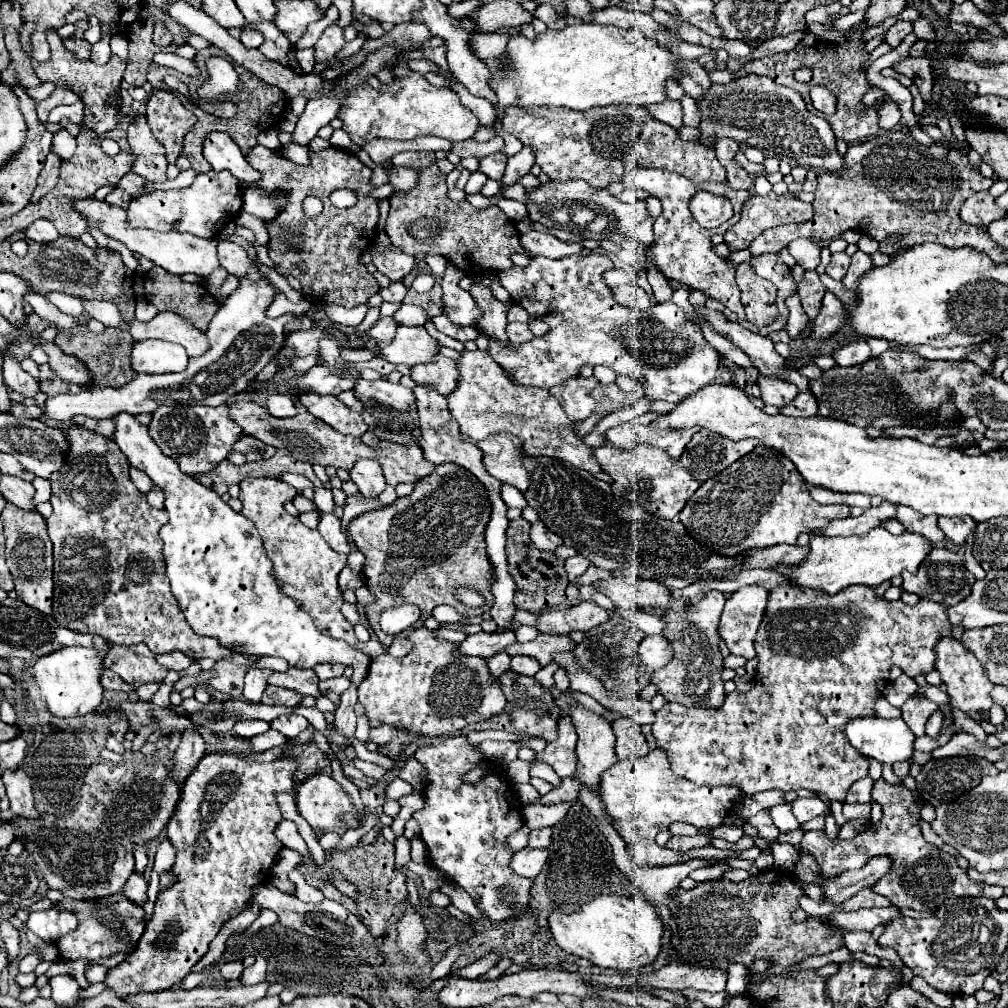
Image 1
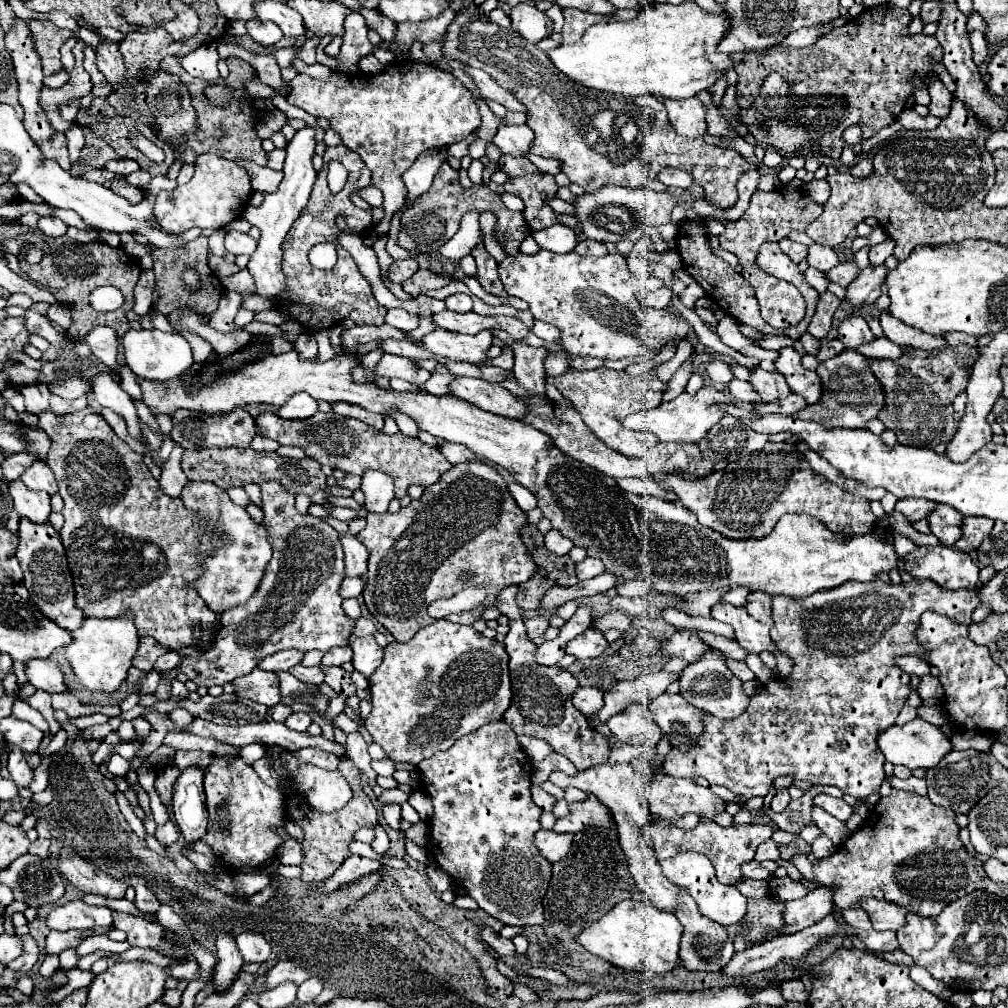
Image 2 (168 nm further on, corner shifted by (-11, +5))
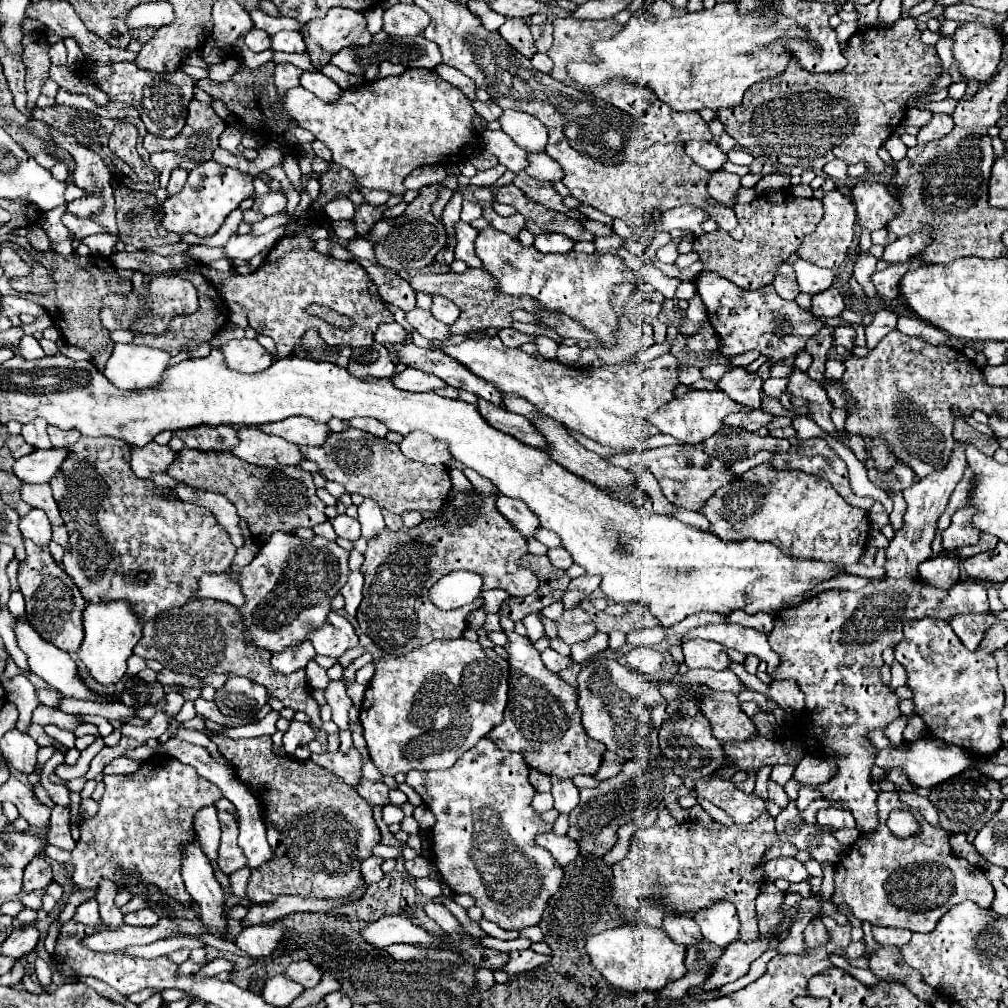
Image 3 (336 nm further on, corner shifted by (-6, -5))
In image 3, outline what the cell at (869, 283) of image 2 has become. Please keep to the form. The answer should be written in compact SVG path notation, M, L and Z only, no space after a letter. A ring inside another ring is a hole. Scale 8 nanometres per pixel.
M906 260L906 262L898 262L888 266L884 272L874 272L872 274L872 284L878 292L878 296L882 300L896 300L898 298L898 280L902 280L902 276L908 270L920 268L922 264L914 264L914 260Z

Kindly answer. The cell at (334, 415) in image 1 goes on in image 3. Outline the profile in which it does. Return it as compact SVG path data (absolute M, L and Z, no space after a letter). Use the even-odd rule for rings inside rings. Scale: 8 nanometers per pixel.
M352 418L352 420L348 420L348 426L360 428L364 432L370 432L370 434L378 436L378 438L384 438L386 432L388 432L388 428L382 422L374 420L374 418Z

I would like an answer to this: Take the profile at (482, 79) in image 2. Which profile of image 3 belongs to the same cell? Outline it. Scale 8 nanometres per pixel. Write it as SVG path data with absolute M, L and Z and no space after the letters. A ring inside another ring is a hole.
M504 110L498 118L502 130L528 152L542 152L546 146L546 128L534 116L516 110Z

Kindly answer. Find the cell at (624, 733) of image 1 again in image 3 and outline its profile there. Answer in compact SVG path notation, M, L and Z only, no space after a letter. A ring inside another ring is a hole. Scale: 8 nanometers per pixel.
M596 656L588 660L578 674L578 704L586 734L602 742L610 752L624 760L646 760L658 756L658 728L666 718L668 702L658 692L656 684L624 668L616 660Z

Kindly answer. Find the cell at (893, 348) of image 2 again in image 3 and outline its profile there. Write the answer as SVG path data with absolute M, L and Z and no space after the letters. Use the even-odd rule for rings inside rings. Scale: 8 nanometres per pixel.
M832 358L826 362L826 380L840 380L844 374L844 362L838 358Z

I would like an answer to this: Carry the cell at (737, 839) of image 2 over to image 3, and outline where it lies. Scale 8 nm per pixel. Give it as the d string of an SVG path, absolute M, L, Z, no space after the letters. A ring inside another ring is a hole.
M762 814L756 822L746 826L746 836L740 836L740 830L736 826L728 828L722 824L716 824L712 828L704 828L698 822L684 822L676 824L668 830L658 828L644 828L636 834L636 838L628 846L628 856L612 866L612 880L614 880L614 902L618 904L620 914L626 918L626 922L642 922L648 926L660 926L662 916L666 916L668 910L686 912L688 916L694 914L694 910L708 906L716 900L728 900L736 906L738 918L742 922L742 936L740 940L754 940L758 938L758 922L756 922L756 910L754 900L760 892L760 886L764 884L762 866L780 856L796 856L798 848L790 842L782 842L776 836L774 830L774 818L770 814Z

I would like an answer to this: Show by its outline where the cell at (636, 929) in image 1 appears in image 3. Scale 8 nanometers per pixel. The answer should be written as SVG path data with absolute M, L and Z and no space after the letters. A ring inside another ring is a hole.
M624 924L610 930L604 930L592 936L586 942L586 952L592 966L602 972L602 976L622 990L644 992L644 990L662 990L668 982L674 982L686 974L682 944L672 942L662 928L652 928L646 924Z

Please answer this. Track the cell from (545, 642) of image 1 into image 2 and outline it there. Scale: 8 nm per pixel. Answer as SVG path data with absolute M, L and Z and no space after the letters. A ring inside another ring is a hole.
M589 628L567 644L567 652L573 654L575 658L583 660L583 658L595 658L595 656L603 654L603 650L607 646L609 646L609 642L605 640L603 632L595 630L595 628Z

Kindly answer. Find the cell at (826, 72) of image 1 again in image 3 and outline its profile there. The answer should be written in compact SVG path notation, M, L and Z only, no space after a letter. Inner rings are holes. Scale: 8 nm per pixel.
M900 18L892 28L860 28L848 40L848 46L842 50L842 54L848 58L848 66L834 74L812 74L804 70L796 58L792 58L782 74L748 88L740 106L718 110L724 130L764 164L822 170L826 162L840 158L848 164L866 160L870 172L884 172L886 166L876 154L878 148L904 120L908 98L932 90L932 82L942 76L942 60L934 46L920 42L920 30L916 28L914 18Z

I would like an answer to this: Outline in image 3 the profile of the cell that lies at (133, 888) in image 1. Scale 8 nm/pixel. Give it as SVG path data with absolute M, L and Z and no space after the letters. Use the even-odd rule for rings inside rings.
M144 908L144 910L124 916L124 924L130 924L130 926L154 926L158 920L160 920L158 914L150 908Z

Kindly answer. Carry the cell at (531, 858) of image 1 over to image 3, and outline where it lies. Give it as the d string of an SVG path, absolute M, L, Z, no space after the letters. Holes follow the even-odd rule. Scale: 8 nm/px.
M552 832L538 834L536 844L546 848L560 866L566 866L568 862L572 862L578 856L578 844L574 840L570 840L568 836L556 836Z

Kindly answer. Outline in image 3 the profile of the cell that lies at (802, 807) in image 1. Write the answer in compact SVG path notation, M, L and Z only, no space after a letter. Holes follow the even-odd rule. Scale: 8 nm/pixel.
M822 808L816 814L816 820L822 828L854 828L854 816L850 810L844 808Z

